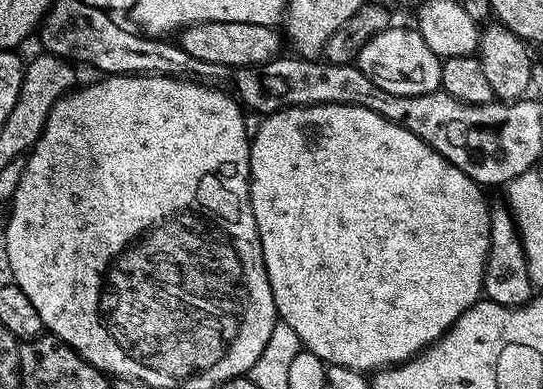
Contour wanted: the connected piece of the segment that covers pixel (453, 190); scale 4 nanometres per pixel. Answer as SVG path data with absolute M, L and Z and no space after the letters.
M315 105L314 107L286 107L284 111L275 111L264 116L258 131L254 130L249 144L249 200L251 209L255 213L255 225L257 226L257 236L263 249L263 261L267 269L267 277L271 285L271 293L275 297L277 314L280 322L286 323L295 331L300 339L300 346L319 357L321 362L328 365L346 366L347 369L353 369L362 373L376 373L382 369L393 369L398 365L404 365L413 358L414 355L421 354L428 349L432 343L436 343L445 330L451 326L454 321L460 317L464 311L471 309L479 302L483 295L483 277L485 276L485 262L489 252L489 209L490 204L485 203L486 192L471 177L467 177L455 165L451 165L435 149L431 149L415 133L379 117L379 113L371 113L371 109L363 109L355 105Z

